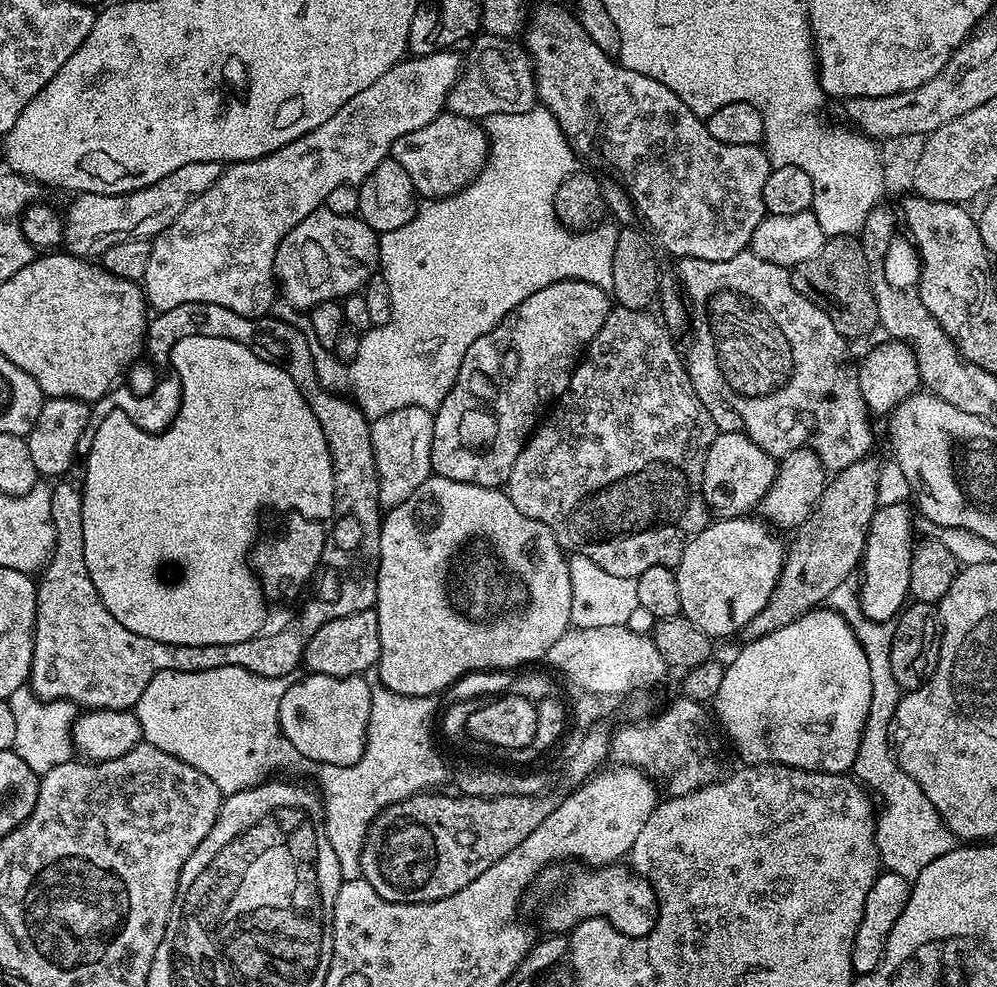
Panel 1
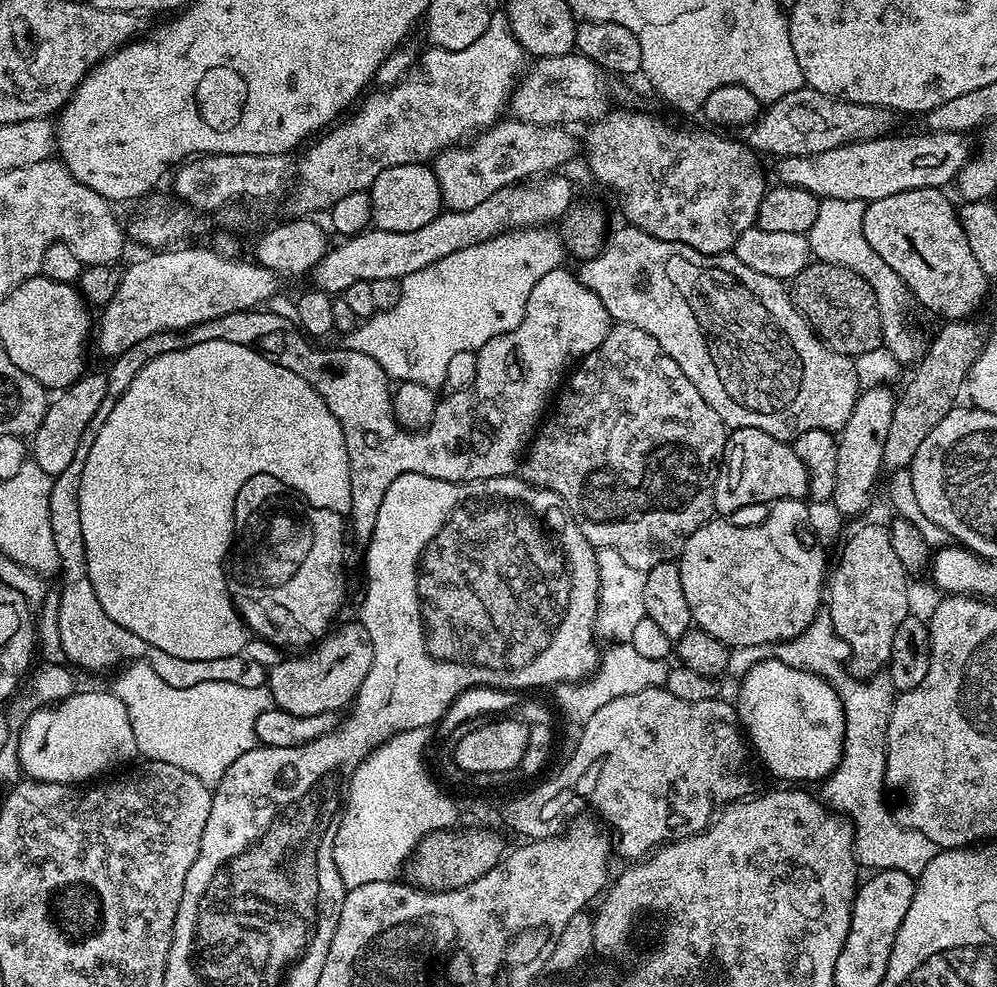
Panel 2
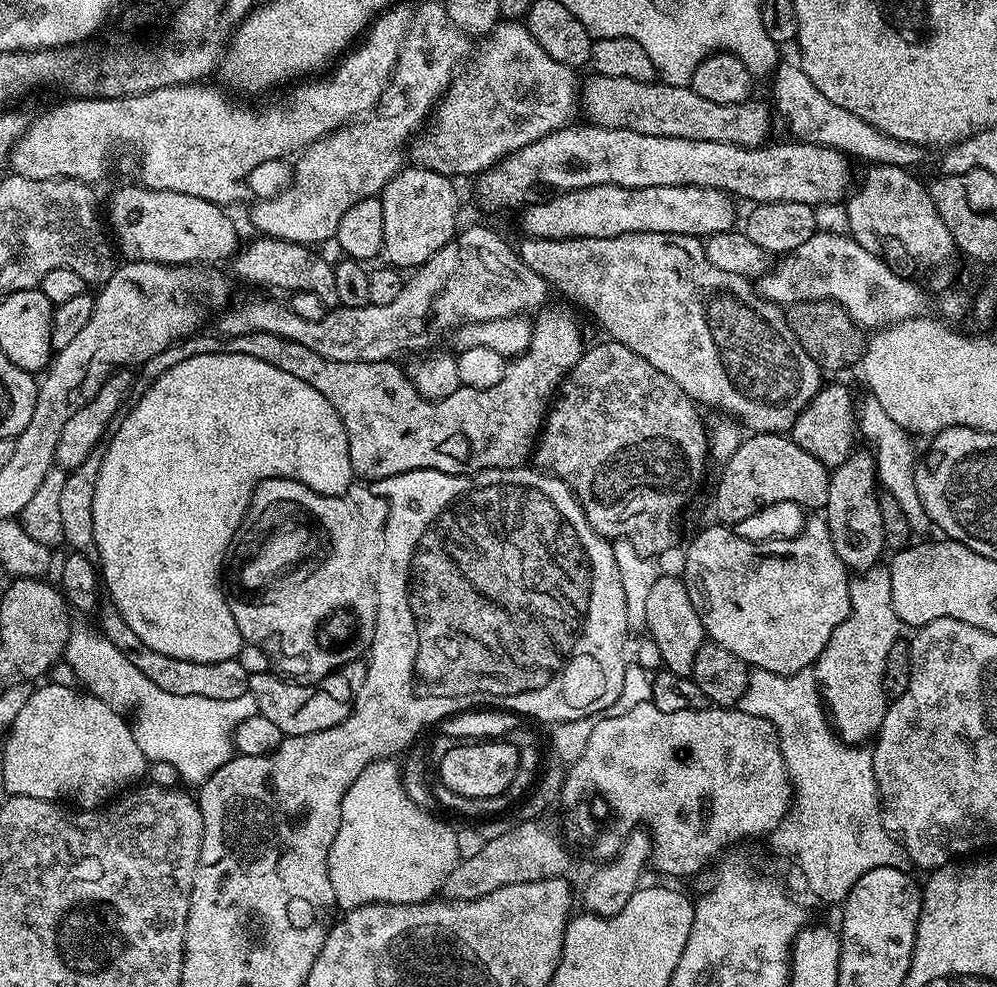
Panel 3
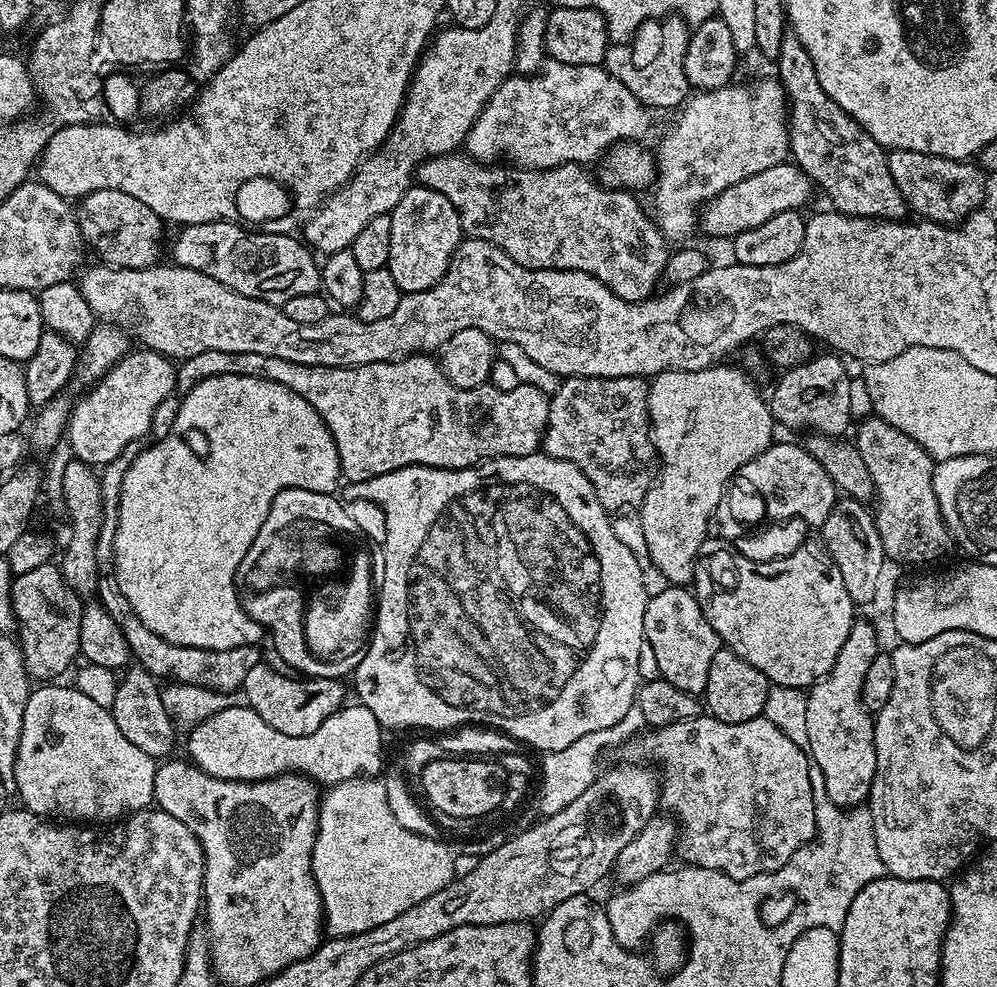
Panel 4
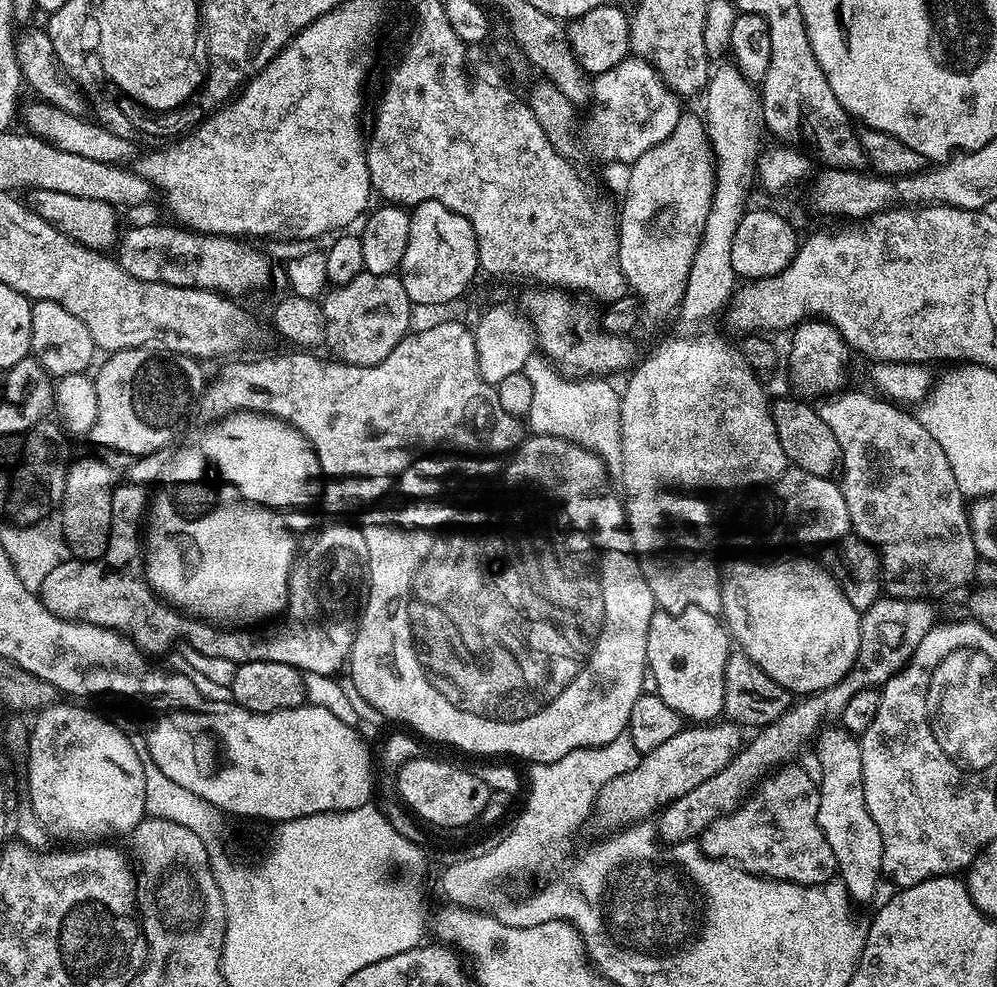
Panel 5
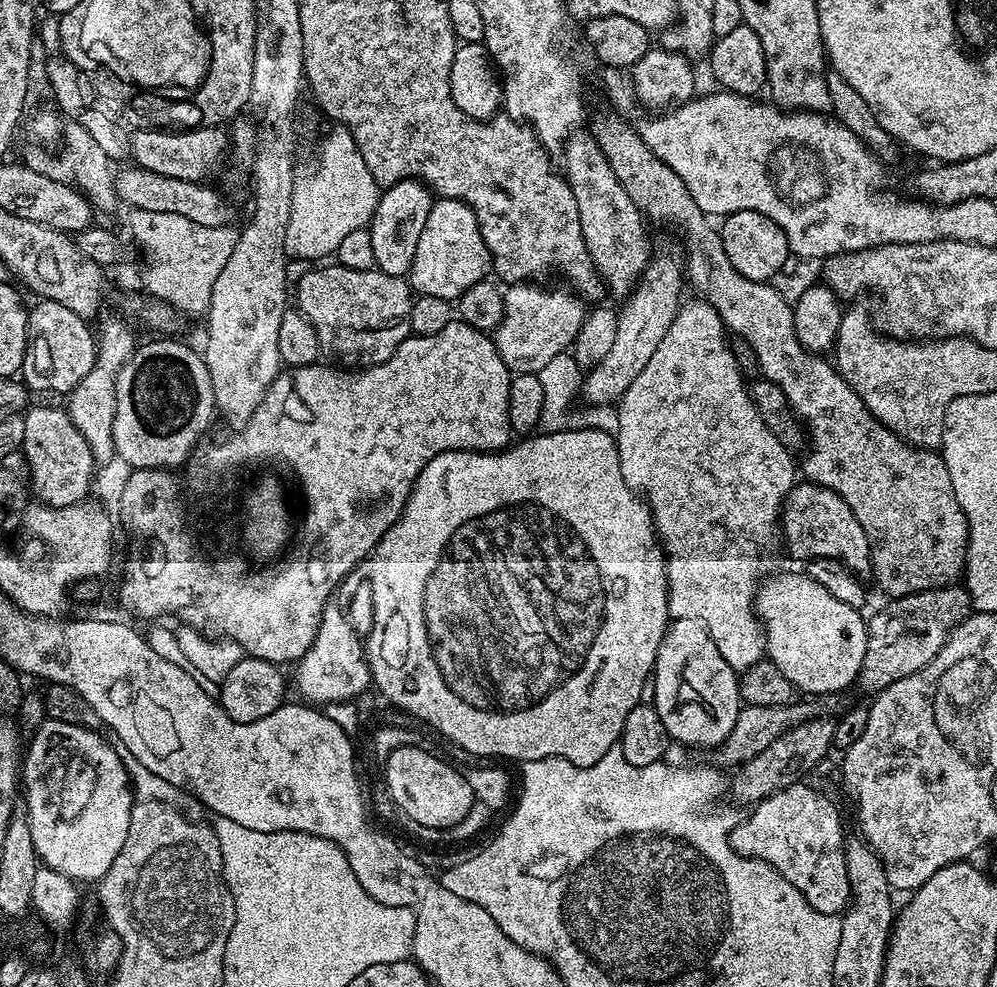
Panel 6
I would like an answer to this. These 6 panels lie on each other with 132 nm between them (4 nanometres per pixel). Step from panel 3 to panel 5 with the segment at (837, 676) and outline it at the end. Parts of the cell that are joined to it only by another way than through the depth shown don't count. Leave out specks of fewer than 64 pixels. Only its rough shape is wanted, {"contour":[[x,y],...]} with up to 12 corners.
{"contour":[[821,727],[818,826],[853,901],[882,881],[860,741]]}

